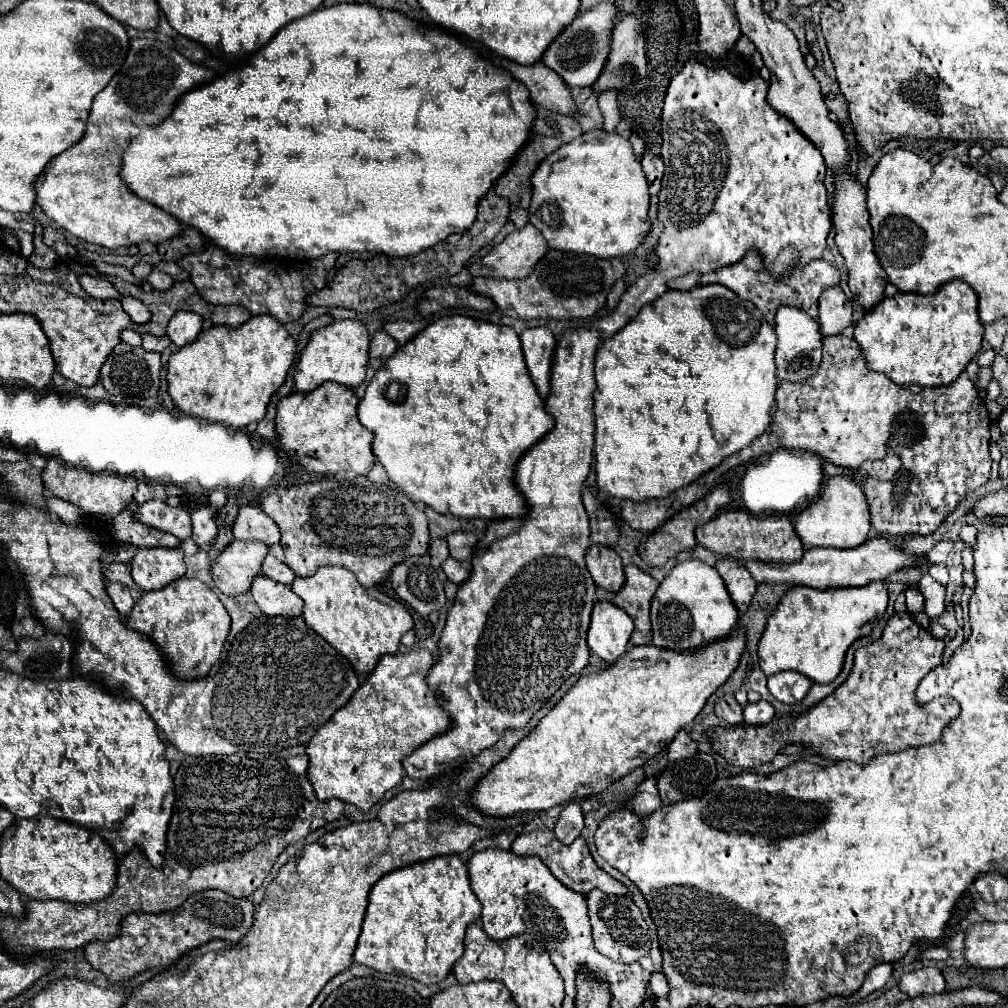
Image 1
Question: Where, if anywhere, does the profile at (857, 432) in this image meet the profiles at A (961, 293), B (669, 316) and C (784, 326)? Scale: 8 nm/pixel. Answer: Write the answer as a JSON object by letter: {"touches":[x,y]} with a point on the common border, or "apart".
{"A":{"touches":[889,377]},"B":{"touches":[771,418]},"C":{"touches":[810,375]}}

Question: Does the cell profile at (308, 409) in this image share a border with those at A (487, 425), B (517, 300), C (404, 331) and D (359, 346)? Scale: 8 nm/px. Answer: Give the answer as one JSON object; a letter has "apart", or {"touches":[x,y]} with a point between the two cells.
{"A":{"touches":[366,428]},"B":"apart","C":"apart","D":{"touches":[322,383]}}

